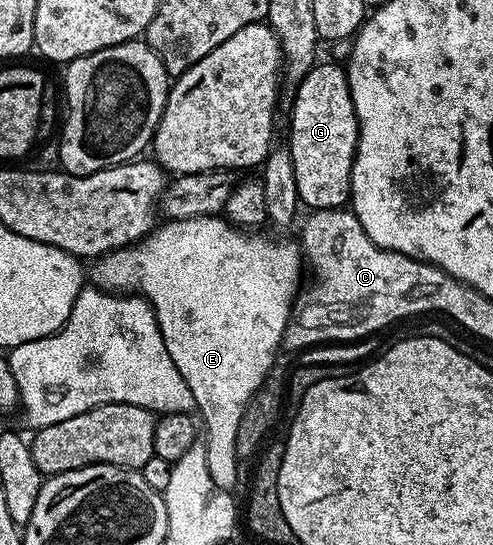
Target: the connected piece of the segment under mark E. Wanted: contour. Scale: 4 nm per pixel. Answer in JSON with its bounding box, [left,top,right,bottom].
[96,216,302,491]

